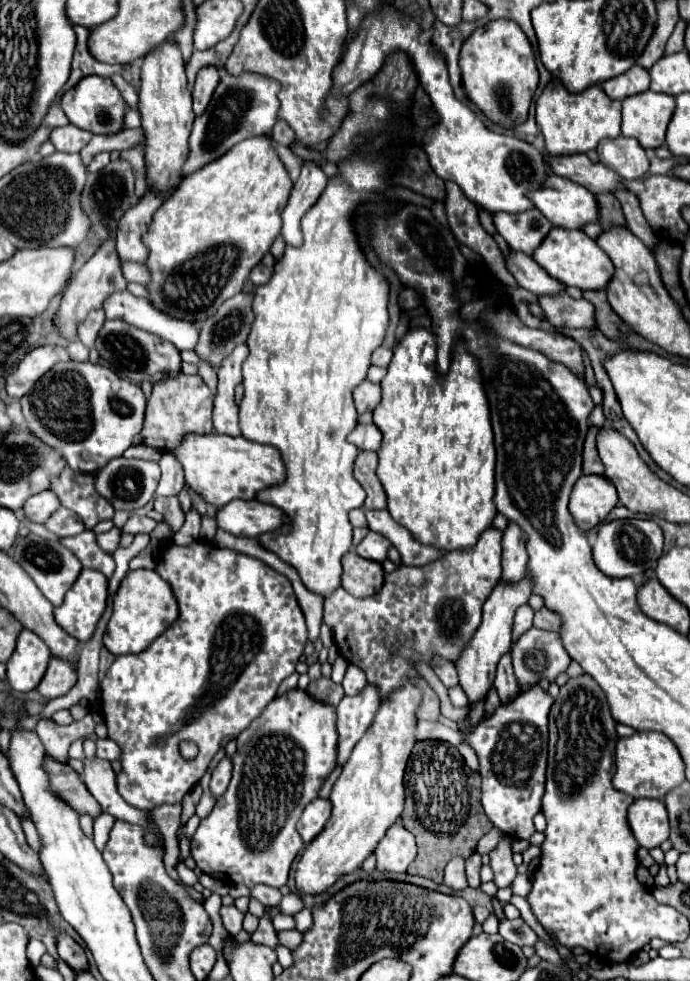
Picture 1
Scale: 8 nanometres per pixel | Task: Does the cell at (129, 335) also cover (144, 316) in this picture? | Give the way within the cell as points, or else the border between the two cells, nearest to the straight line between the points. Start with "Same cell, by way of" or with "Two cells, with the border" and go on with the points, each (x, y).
Two cells, with the border (107, 320), (121, 319), (127, 321), (138, 329), (144, 329), (144, 331), (149, 331), (161, 337), (161, 340), (170, 341), (181, 351)

